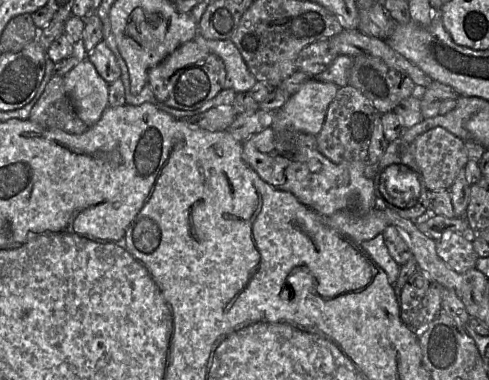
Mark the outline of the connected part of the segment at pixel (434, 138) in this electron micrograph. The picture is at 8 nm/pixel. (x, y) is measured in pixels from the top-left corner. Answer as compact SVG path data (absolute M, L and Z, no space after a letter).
M442 127L417 136L410 147L429 191L449 190L469 160L465 142Z

